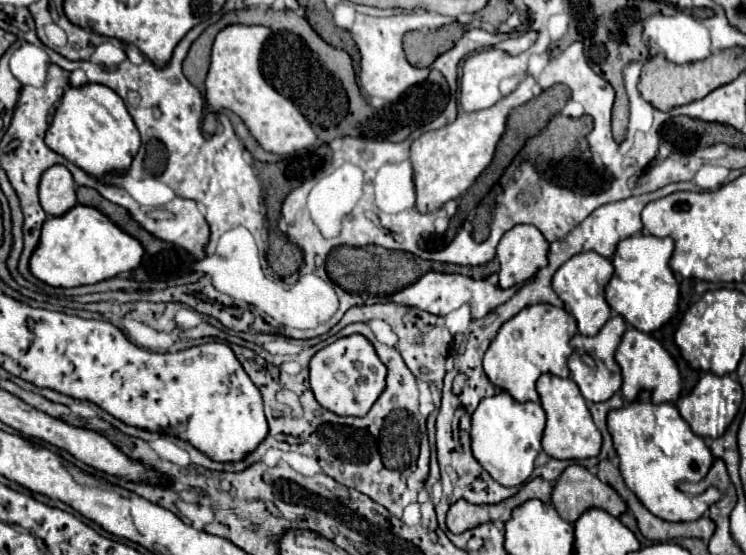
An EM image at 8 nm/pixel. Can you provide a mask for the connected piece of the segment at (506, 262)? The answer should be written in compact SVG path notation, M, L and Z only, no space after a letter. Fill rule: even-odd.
M516 225L498 243L498 261L500 261L500 273L498 273L498 285L500 287L512 287L522 281L528 281L536 275L538 269L548 265L548 251L550 243L534 225Z

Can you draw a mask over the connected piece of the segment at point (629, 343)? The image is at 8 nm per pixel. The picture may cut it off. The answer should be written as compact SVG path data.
M628 329L622 337L622 343L616 351L616 363L622 369L622 395L628 403L636 401L640 393L648 391L652 393L652 403L676 403L680 397L682 389L682 379L676 361L670 357L670 353L650 335L638 331L638 329Z

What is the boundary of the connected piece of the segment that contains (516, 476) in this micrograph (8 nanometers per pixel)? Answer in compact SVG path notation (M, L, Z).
M498 391L478 403L472 413L472 455L488 475L504 487L518 487L534 471L534 459L542 451L540 439L546 425L546 413L540 403L518 403L506 391Z

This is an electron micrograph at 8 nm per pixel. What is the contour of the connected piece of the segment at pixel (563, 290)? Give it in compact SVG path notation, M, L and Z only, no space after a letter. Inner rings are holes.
M586 251L570 257L552 277L552 289L576 317L578 331L582 335L596 335L610 319L610 307L604 299L604 287L610 281L612 273L612 263L606 257L600 257L596 251Z

